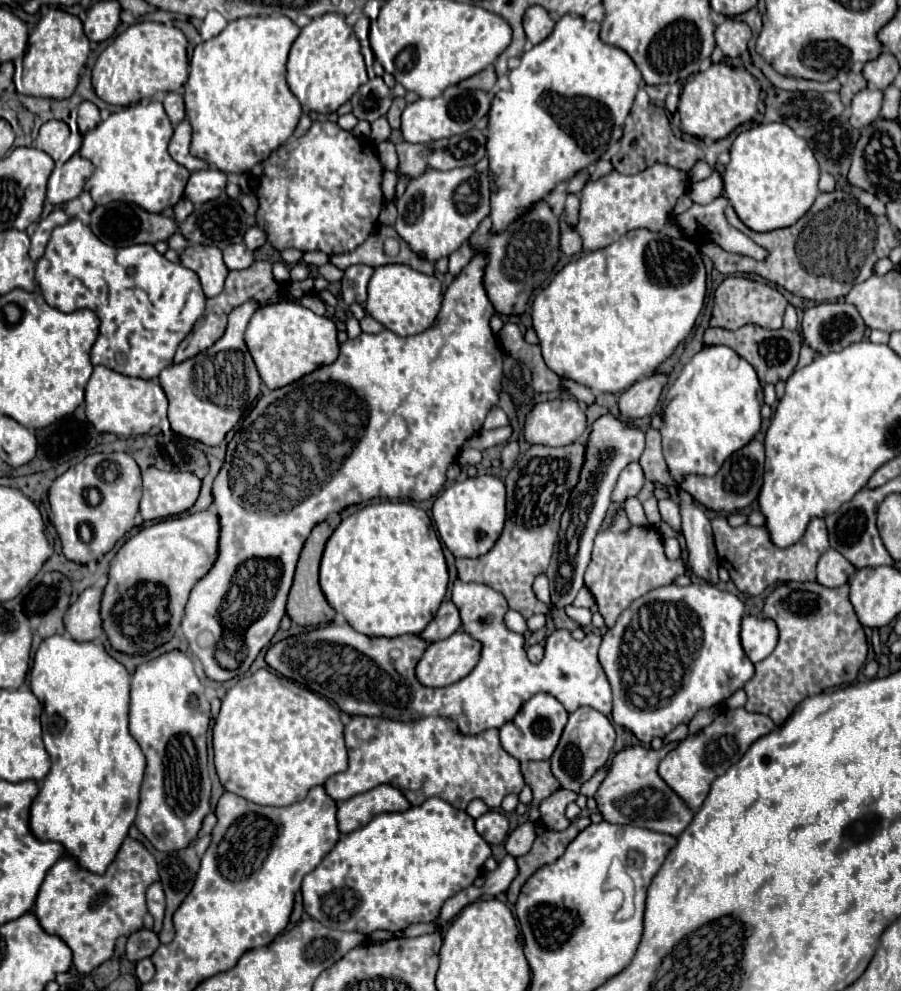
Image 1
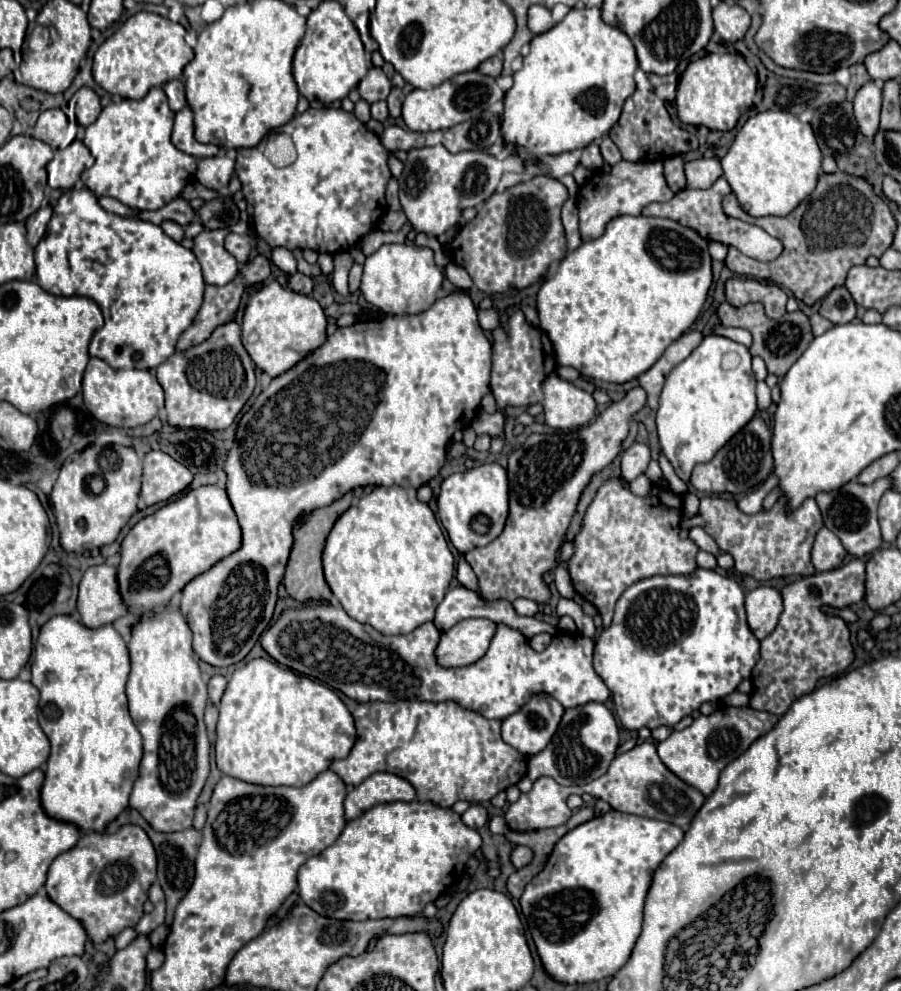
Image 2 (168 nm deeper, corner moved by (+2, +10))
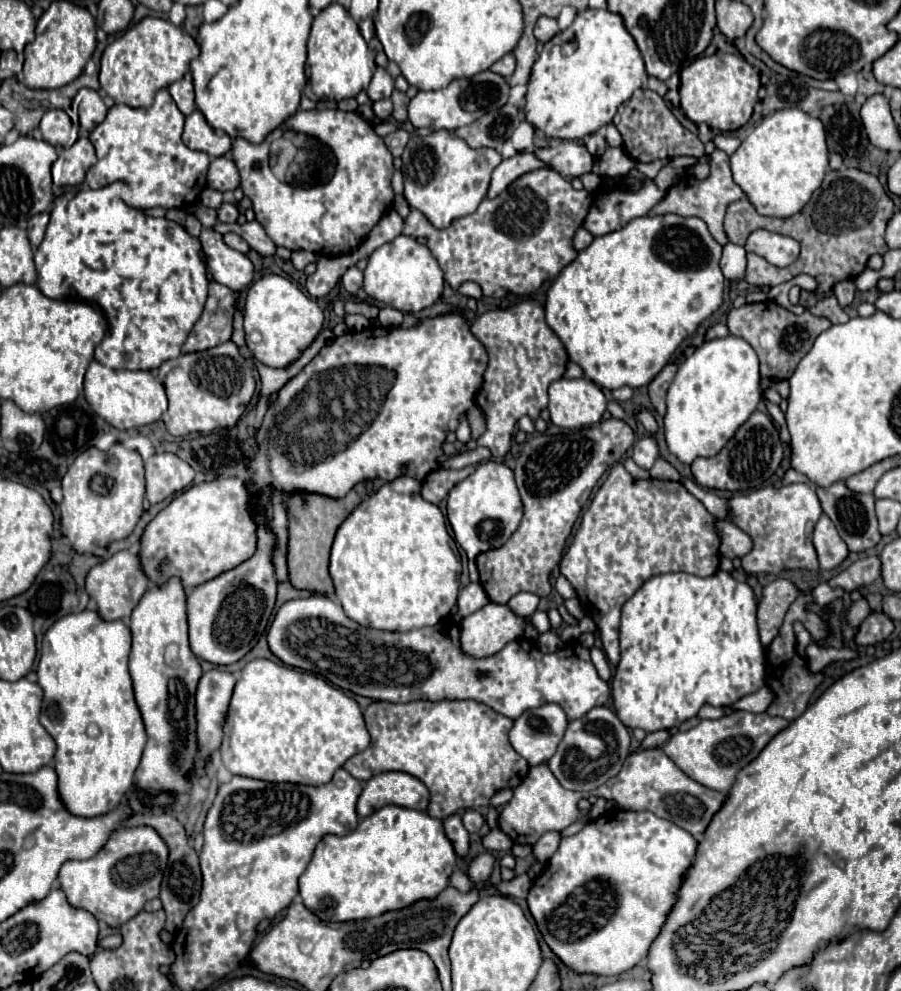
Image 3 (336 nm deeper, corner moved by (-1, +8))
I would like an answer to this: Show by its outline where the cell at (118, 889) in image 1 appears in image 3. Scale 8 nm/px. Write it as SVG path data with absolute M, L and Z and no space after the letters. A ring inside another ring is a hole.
M119 828L93 858L67 860L59 870L59 888L73 908L91 912L99 922L111 928L121 928L143 910L147 900L159 896L167 854L165 842L153 828Z

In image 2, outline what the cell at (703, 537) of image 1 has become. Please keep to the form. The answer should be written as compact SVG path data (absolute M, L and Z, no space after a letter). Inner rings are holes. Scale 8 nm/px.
M716 334L706 336L702 344L670 372L660 394L656 424L662 452L684 482L690 480L696 464L710 462L756 414L756 384L748 348Z

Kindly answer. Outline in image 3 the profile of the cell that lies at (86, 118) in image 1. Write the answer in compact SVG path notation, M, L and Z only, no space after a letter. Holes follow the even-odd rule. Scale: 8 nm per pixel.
M83 88L83 100L79 104L80 128L91 132L97 124L101 124L107 116L107 106L103 104L103 98L97 90Z

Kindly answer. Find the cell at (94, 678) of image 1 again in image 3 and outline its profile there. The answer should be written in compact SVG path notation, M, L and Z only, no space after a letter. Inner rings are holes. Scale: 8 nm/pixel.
M93 610L63 616L43 636L37 666L39 686L45 690L41 724L57 744L59 798L75 816L103 816L121 804L147 742L127 670L129 652L129 628L121 620L101 620ZM91 724L99 728L97 736L87 734Z

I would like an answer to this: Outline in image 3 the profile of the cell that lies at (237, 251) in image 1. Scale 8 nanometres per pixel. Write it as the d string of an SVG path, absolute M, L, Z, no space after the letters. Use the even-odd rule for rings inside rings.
M235 232L225 234L223 240L225 240L225 244L227 244L229 248L233 248L233 250L237 250L237 252L241 252L241 254L247 254L247 252L249 252L249 244L247 244L239 234L235 234Z

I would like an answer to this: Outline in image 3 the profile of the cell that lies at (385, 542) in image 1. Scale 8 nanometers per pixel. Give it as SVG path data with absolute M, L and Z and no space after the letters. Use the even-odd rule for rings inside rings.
M401 476L361 502L339 526L329 572L345 614L365 628L409 632L451 614L461 562L441 510L421 498L421 482Z

